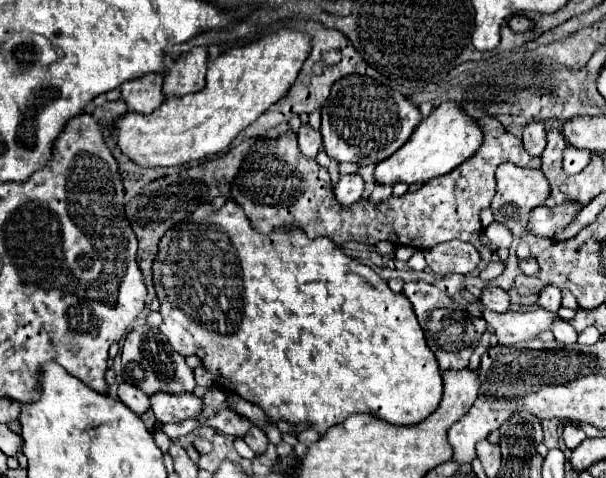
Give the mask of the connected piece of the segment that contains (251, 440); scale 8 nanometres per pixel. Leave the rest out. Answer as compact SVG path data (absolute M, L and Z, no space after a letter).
M250 428L244 436L244 442L256 452L256 454L264 454L266 446L268 446L268 438L260 428Z

